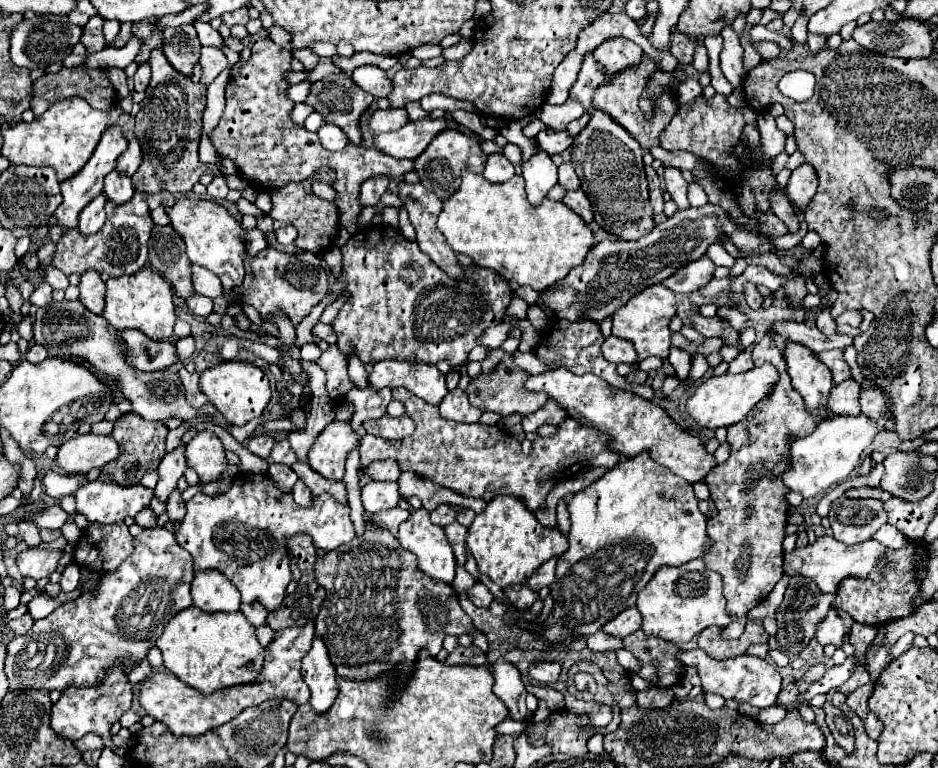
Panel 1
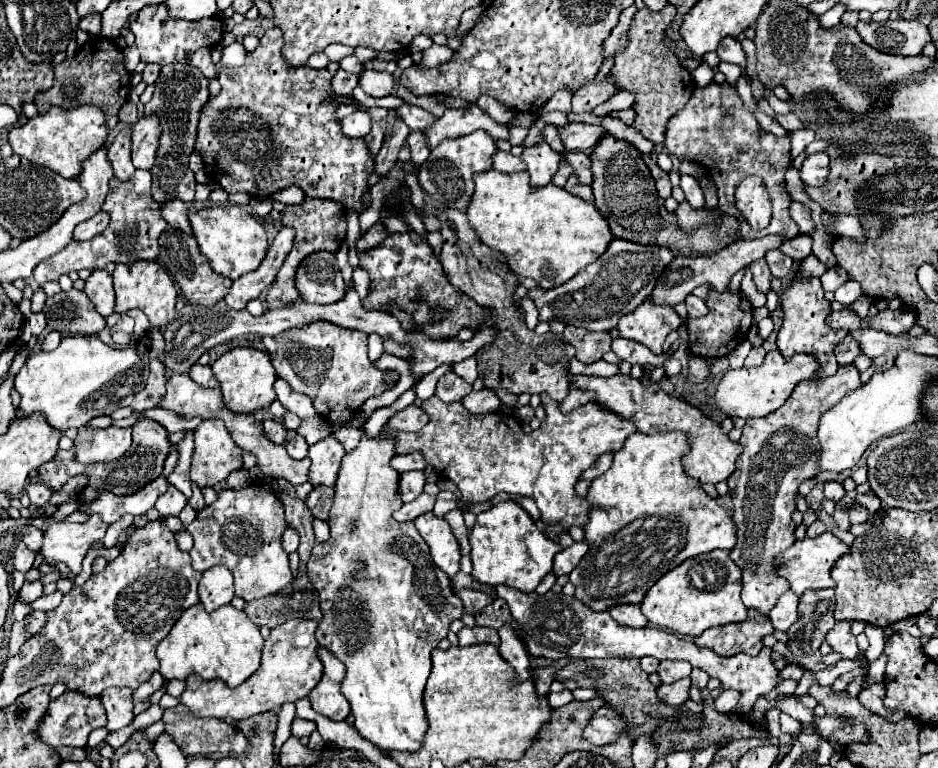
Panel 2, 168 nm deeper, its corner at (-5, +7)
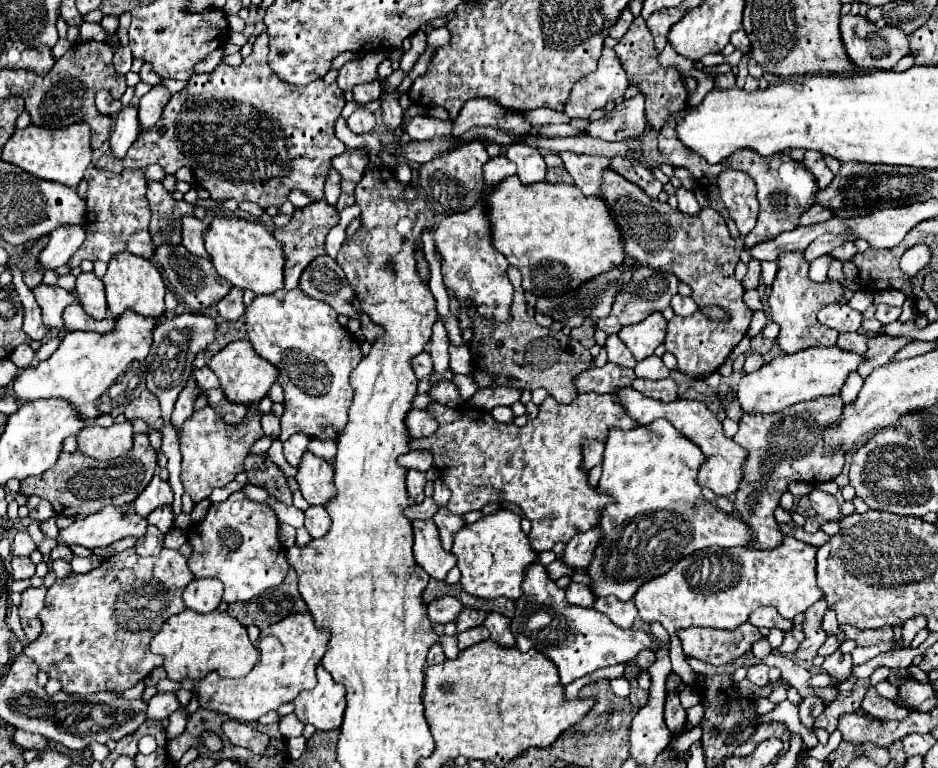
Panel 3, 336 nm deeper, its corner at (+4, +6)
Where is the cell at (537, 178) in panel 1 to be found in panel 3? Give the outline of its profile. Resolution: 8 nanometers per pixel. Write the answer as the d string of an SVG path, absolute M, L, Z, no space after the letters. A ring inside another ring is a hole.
M516 143L506 151L506 157L518 165L522 183L538 183L546 177L546 163L540 151L528 143Z

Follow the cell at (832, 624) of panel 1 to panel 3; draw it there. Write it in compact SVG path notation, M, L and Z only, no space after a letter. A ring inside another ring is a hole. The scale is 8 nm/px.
M836 649L832 655L826 657L824 665L822 665L834 679L840 681L846 681L850 677L850 669L852 669L852 657L850 655L844 655L840 649Z

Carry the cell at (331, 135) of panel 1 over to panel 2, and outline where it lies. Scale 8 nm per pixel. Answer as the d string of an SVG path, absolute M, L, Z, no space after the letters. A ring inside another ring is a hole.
M353 112L341 120L343 134L349 138L363 138L371 130L371 116L367 112Z

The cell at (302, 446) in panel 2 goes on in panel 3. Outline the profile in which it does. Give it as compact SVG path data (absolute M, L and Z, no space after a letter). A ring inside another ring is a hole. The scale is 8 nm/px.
M302 433L292 435L292 437L284 443L284 457L286 457L286 461L288 461L292 467L296 467L296 465L300 463L300 457L302 457L302 453L306 451L308 443L310 443L310 439L308 439L306 435L302 435Z

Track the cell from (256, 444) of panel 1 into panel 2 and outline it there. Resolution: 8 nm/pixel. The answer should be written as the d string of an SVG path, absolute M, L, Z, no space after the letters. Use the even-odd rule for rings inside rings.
M265 420L265 422L263 422L263 428L265 428L269 440L273 440L275 444L285 444L285 434L287 434L287 430L285 430L285 426L283 426L281 422Z

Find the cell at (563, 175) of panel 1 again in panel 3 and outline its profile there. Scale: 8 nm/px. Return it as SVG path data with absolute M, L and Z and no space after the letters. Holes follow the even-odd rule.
M560 153L566 171L584 195L596 195L602 185L602 171L610 165L608 157Z

